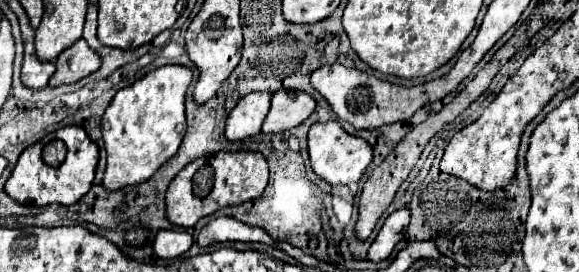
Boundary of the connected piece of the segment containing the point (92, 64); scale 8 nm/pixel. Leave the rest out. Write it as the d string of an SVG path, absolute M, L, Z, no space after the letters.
M79 39L57 57L55 65L57 65L57 71L49 79L51 87L69 85L95 73L101 67L101 57L91 47L87 47L85 39Z

